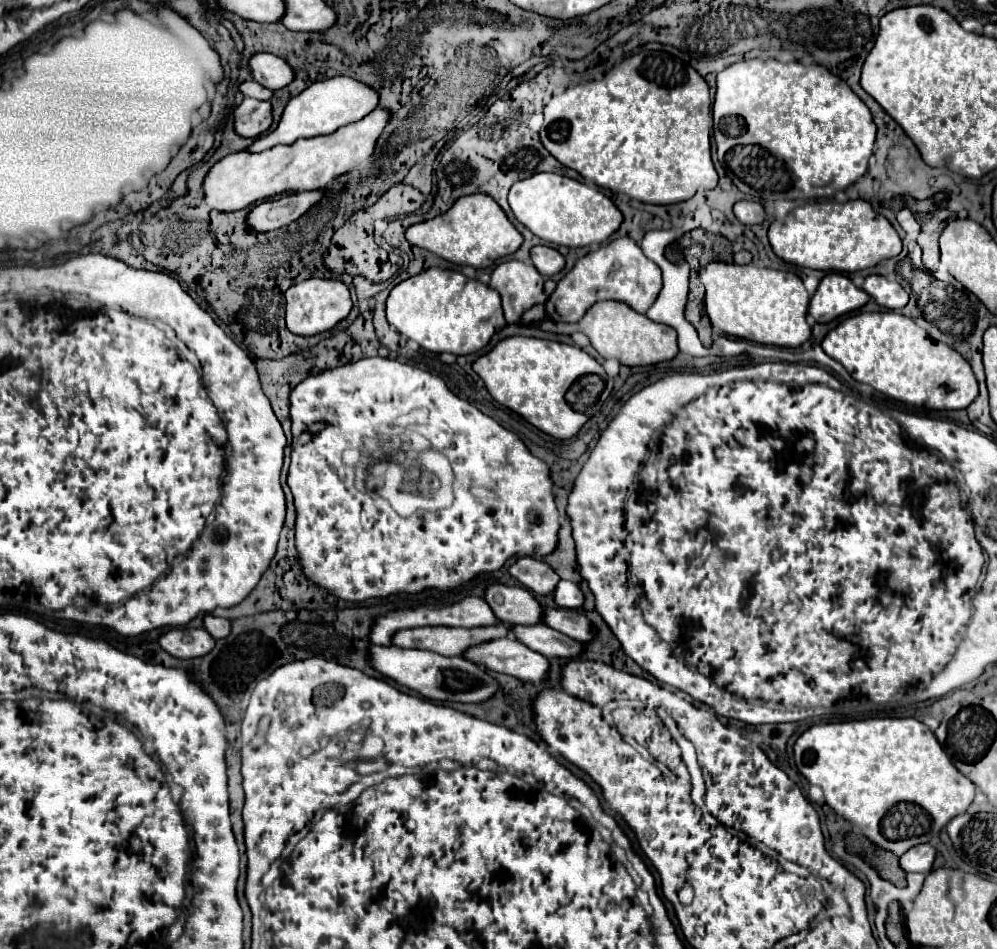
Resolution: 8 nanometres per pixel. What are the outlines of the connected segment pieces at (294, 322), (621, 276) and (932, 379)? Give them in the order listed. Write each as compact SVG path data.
M307 279L297 283L285 291L285 309L287 309L287 327L295 335L317 335L333 329L341 319L345 319L351 311L351 295L349 289L335 279Z
M621 237L609 245L595 247L589 255L581 257L575 267L557 283L557 289L545 303L545 309L553 321L563 323L577 323L587 307L603 299L623 301L637 313L645 313L657 299L661 287L663 281L659 267L643 255L641 247L633 239Z
M893 311L851 315L827 333L821 347L823 351L827 351L829 357L839 361L855 381L871 385L875 391L885 393L887 397L893 397L897 401L909 403L913 407L923 407L929 411L967 409L977 397L977 379L973 375L971 365L955 349L929 339L927 331L919 329L913 319Z

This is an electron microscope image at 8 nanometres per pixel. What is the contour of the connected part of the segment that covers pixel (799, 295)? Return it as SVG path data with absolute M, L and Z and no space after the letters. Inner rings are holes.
M713 261L701 273L705 285L705 311L719 331L739 339L777 345L777 347L801 347L811 337L807 323L809 293L803 281L789 271L775 271L737 263Z

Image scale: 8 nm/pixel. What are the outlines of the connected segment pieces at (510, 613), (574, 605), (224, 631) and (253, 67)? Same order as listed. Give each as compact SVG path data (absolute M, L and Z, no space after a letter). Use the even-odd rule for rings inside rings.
M493 583L485 589L485 601L493 609L495 617L503 623L523 623L535 625L541 623L543 609L537 599L523 587L509 587L501 583Z
M559 581L559 585L553 591L553 599L557 607L563 607L563 609L579 609L583 605L581 589L571 581Z
M205 615L203 617L203 627L209 631L211 637L215 639L223 639L229 635L231 631L231 623L229 619L221 619L221 617L215 617L215 615Z
M255 53L249 59L249 71L257 83L273 91L291 83L293 77L293 71L287 67L287 63L271 53Z

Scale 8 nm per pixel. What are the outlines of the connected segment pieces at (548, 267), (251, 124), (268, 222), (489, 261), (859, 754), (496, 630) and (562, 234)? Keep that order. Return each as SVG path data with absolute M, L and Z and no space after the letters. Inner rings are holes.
M537 245L531 249L531 261L533 265L537 267L537 271L541 275L555 275L563 269L565 265L565 259L563 255L553 249L553 247L547 247L547 245Z
M245 97L243 103L233 111L233 129L241 137L255 139L269 131L273 123L271 103Z
M327 189L301 191L301 193L291 193L287 197L281 197L277 201L259 203L247 213L245 223L255 233L277 231L281 227L291 225L299 217L303 217L311 207L319 205L323 201L325 193L327 193Z
M467 195L459 199L459 203L455 203L455 207L451 207L447 213L411 225L405 237L411 245L423 247L449 263L471 265L475 269L491 267L497 259L513 255L523 243L523 235L513 227L503 209L489 195Z
M911 717L811 725L795 741L795 765L811 785L823 789L825 801L833 811L859 825L865 837L897 857L915 845L929 843L953 817L961 815L975 797L975 785L947 759L933 731Z
M503 623L491 627L415 627L415 629L401 629L393 635L391 643L397 647L407 649L427 649L439 655L455 657L465 651L465 647L487 641L507 637L507 627Z
M537 173L517 181L509 191L509 207L519 223L547 243L565 247L599 245L623 223L621 211L599 189L557 173Z

